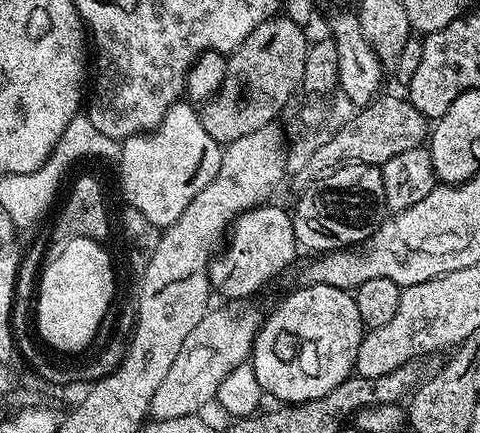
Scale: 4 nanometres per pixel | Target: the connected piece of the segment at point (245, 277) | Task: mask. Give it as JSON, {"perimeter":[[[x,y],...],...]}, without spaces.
{"perimeter":[[[259,205],[243,211],[232,224],[223,255],[215,254],[210,260],[210,285],[215,296],[223,295],[226,301],[246,301],[265,283],[276,278],[300,251],[294,236],[291,212],[282,207]]]}

